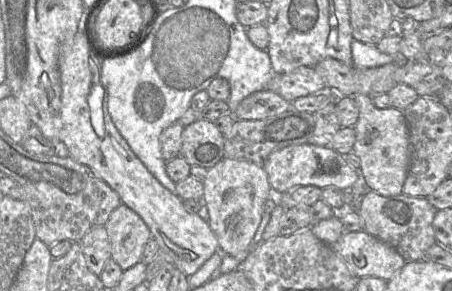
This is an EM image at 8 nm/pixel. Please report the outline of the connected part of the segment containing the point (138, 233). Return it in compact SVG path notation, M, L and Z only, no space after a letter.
M125 204L118 206L110 214L105 228L111 242L111 258L123 271L140 262L145 244L152 238L152 234L143 219Z

